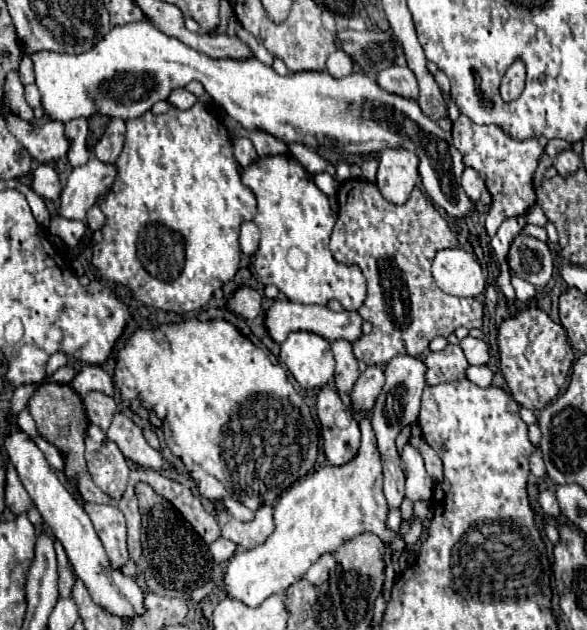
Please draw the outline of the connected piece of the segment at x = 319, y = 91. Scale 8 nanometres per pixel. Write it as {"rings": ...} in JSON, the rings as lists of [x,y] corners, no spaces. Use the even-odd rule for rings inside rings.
{"rings":[[[135,21],[127,25],[113,27],[103,41],[99,41],[91,51],[81,55],[63,55],[53,51],[39,51],[31,55],[35,65],[37,87],[41,91],[41,101],[45,113],[55,121],[71,121],[77,117],[91,117],[93,113],[105,113],[119,119],[133,119],[151,109],[153,103],[165,99],[175,87],[185,87],[189,81],[203,83],[205,91],[225,109],[227,115],[237,119],[245,129],[263,129],[277,139],[291,143],[299,141],[305,145],[325,145],[343,149],[345,153],[379,153],[387,147],[393,149],[409,149],[419,157],[419,175],[423,181],[425,193],[433,203],[445,209],[449,217],[465,219],[477,213],[477,205],[465,195],[461,187],[461,171],[465,169],[461,163],[461,153],[455,149],[451,141],[451,133],[443,131],[433,119],[429,119],[417,101],[401,99],[393,93],[383,91],[373,79],[363,73],[353,73],[345,79],[335,79],[327,73],[291,73],[289,77],[277,75],[271,67],[263,65],[259,59],[211,59],[207,55],[197,53],[175,37],[159,31],[151,21]],[[375,113],[385,113],[385,119],[377,119]]]}

